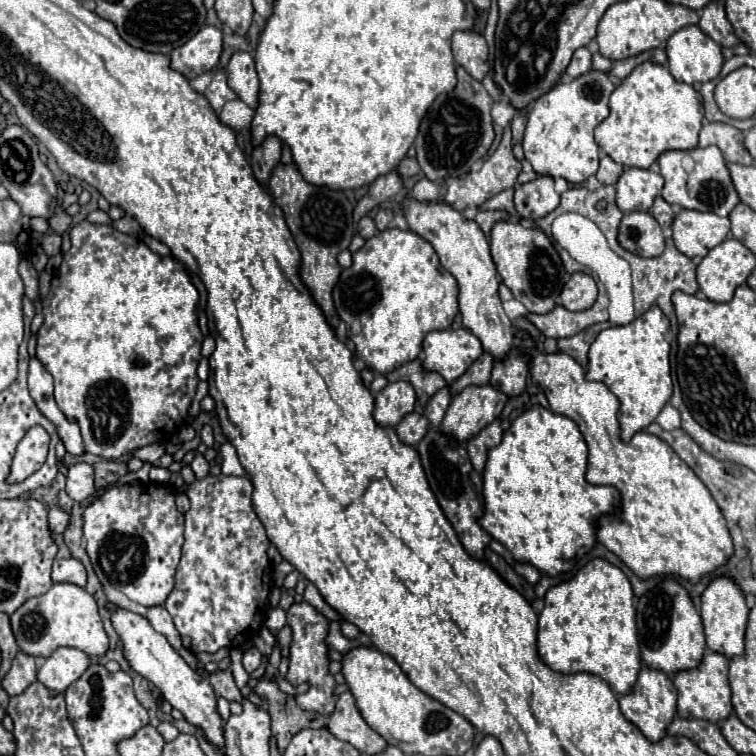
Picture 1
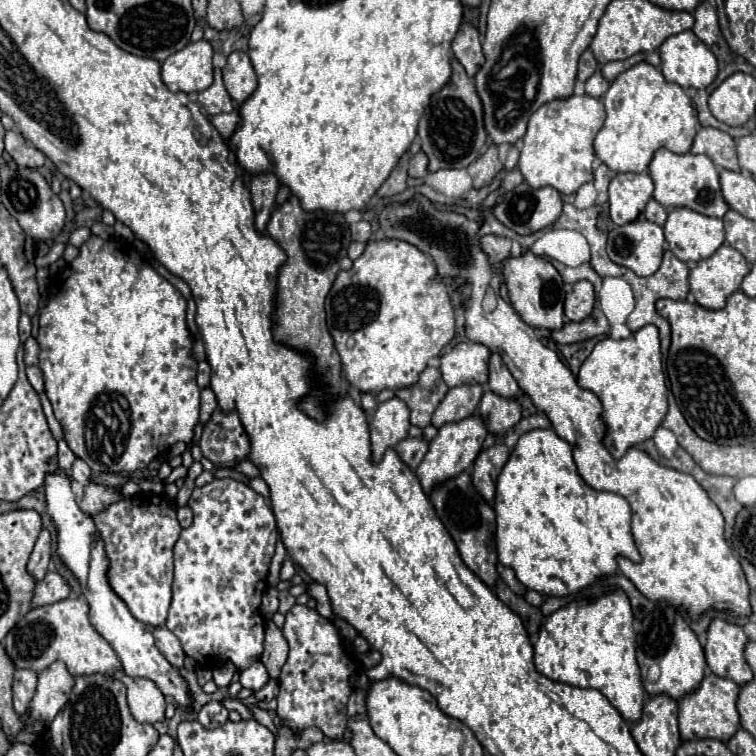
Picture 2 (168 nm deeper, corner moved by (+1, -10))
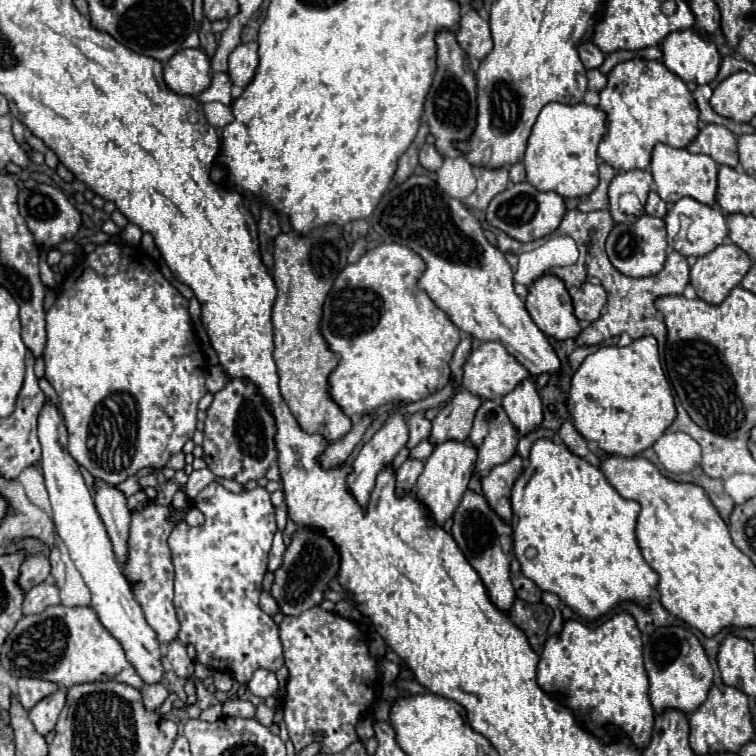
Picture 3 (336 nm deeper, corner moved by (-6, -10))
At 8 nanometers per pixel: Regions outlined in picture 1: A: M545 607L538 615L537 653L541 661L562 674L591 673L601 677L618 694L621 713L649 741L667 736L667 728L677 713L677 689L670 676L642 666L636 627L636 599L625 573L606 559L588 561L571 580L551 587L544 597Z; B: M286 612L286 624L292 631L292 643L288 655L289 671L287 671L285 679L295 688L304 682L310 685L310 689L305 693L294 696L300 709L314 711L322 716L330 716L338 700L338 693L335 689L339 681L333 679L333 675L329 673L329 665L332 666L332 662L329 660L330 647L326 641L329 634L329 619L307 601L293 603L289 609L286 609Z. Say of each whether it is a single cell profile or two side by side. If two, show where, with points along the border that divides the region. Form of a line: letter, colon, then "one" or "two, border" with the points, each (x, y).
A: two, border (641, 665), (636, 681), (630, 691), (618, 696)
B: one

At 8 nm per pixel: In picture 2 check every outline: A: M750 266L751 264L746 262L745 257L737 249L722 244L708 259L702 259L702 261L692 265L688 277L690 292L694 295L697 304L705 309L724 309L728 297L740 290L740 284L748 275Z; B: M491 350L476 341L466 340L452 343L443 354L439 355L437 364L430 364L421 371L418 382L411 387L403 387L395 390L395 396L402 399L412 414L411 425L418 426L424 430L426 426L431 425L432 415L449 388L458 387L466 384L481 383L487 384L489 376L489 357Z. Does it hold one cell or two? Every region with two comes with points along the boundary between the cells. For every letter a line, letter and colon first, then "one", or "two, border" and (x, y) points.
A: one
B: two, border (437, 363), (440, 377), (449, 387)

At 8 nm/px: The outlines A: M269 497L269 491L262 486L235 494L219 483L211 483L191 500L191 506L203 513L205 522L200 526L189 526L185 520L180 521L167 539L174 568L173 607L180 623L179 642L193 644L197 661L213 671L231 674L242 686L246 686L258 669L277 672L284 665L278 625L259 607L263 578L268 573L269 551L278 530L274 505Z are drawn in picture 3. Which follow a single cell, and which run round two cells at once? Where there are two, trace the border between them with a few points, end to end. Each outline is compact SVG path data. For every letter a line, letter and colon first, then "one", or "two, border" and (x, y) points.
A: one

